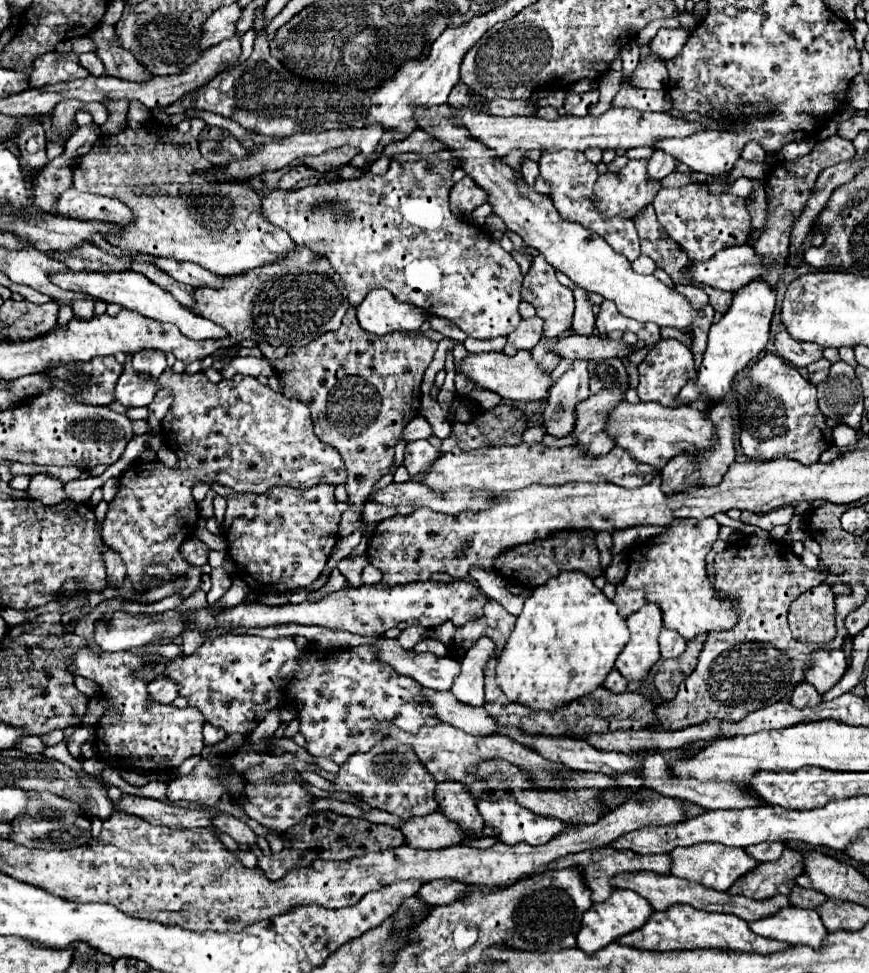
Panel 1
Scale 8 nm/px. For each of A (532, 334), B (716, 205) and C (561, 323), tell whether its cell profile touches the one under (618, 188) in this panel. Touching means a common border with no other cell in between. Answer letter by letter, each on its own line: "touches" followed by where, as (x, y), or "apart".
A: apart
B: touches (655, 195)
C: apart

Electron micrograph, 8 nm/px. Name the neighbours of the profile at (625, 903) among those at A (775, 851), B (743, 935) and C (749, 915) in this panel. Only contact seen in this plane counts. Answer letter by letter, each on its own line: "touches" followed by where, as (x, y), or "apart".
A: apart
B: touches (636, 929)
C: touches (638, 895)

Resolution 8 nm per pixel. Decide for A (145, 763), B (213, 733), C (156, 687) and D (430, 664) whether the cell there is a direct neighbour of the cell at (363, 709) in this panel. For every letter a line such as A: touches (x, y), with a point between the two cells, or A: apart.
A: touches (198, 711)
B: touches (217, 727)
C: touches (172, 681)
D: touches (396, 670)

